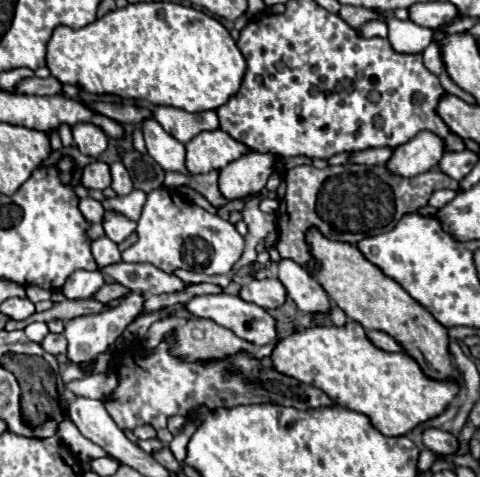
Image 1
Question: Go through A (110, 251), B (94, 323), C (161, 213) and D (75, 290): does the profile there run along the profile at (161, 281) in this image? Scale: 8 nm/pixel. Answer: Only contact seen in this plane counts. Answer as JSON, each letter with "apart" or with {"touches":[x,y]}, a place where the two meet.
{"A":{"touches":[110,263]},"B":{"touches":[139,291]},"C":{"touches":[149,263]},"D":{"touches":[102,274]}}

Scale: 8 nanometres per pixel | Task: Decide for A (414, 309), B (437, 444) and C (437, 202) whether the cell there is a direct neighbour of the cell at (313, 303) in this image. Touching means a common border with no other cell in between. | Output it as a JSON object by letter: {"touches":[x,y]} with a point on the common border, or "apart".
{"A":{"touches":[322,287]},"B":"apart","C":"apart"}

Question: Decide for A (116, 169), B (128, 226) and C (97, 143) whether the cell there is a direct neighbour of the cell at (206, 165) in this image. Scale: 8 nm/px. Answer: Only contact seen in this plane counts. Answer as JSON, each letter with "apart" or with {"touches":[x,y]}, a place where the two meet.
{"A":"apart","B":"apart","C":"apart"}

